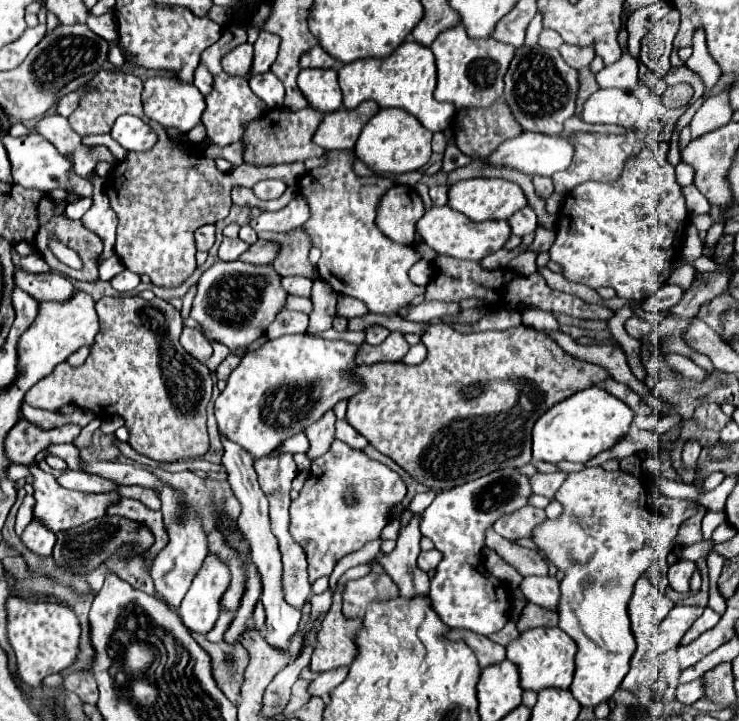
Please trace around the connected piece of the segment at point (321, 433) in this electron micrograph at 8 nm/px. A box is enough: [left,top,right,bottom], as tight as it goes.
[305,410,337,458]

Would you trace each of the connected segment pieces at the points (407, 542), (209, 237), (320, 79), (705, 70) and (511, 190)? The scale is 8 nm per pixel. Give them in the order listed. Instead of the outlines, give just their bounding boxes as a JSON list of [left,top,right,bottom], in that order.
[[377,516,429,600],[195,224,215,252],[297,70,343,114],[685,28,721,94],[449,178,527,222]]

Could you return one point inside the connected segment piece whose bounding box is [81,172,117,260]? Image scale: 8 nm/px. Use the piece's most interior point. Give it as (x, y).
(100, 218)

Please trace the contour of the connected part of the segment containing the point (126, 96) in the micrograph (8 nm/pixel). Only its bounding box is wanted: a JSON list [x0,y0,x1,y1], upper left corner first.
[67,70,145,136]

